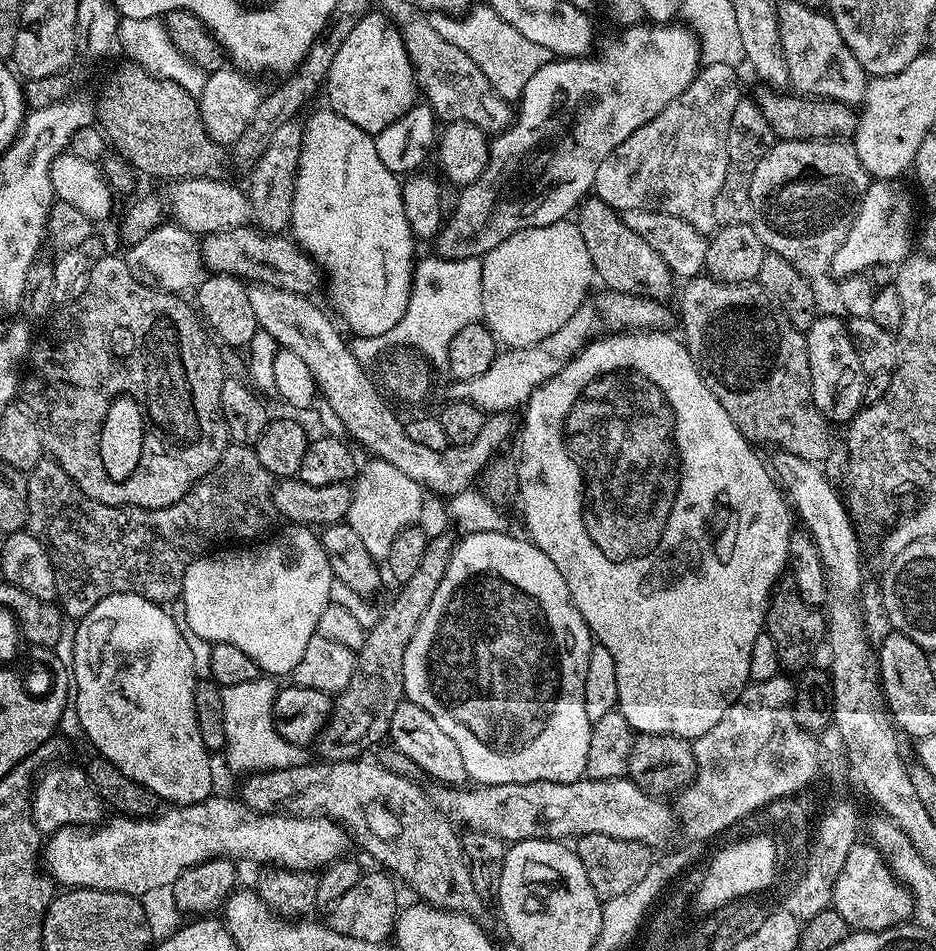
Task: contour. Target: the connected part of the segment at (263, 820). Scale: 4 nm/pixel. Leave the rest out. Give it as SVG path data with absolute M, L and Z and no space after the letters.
M219 794L207 796L197 804L165 807L154 816L137 818L116 814L113 817L113 820L105 819L97 823L91 830L84 826L69 826L59 828L47 837L42 848L42 864L47 875L57 885L64 884L60 886L65 889L97 888L125 892L137 898L144 898L147 892L152 892L155 888L171 889L172 883L178 878L178 874L182 874L184 868L201 864L204 860L257 860L260 866L277 865L294 871L311 871L327 868L349 851L349 829L328 816L290 816L279 812L255 812L252 808L246 807L243 800L231 800L230 797Z

